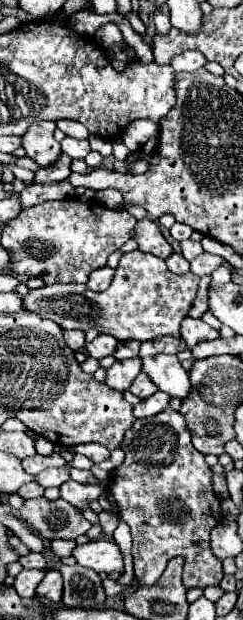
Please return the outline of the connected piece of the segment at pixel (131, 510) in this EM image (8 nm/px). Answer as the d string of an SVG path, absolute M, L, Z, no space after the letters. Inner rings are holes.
M169 407L155 417L137 419L125 433L123 445L127 457L113 471L111 495L131 527L137 583L153 585L165 571L167 561L181 555L185 557L183 585L187 591L219 585L223 579L223 563L211 551L209 533L213 523L223 519L223 511L215 507L213 471L205 463L203 453L193 447L183 415Z

